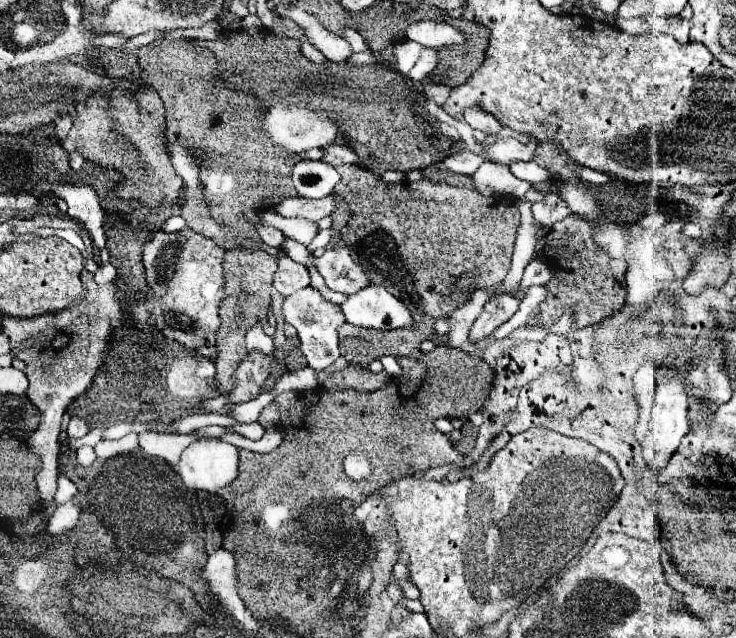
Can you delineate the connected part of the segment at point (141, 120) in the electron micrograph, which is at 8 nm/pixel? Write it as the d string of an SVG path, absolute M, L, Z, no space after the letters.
M144 87L144 91L140 91L138 97L132 97L130 91L114 89L112 93L98 93L92 99L88 99L88 139L78 141L74 149L80 151L86 161L92 161L102 169L112 169L120 175L120 181L114 187L114 193L120 199L138 201L146 209L170 207L182 201L184 181L172 167L170 155L164 145L164 133L166 133L166 109L154 89Z

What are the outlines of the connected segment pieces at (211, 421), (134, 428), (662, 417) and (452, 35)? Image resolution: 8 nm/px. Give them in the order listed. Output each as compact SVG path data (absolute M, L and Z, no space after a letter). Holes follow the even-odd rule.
M192 414L170 424L168 428L173 434L185 434L189 431L210 425L231 426L240 425L238 421L227 415L217 414Z
M119 422L104 427L104 437L109 440L119 439L132 432L144 433L151 431L147 424Z
M670 383L670 385L658 387L656 397L654 397L654 407L652 407L652 421L656 425L650 427L650 433L642 441L642 455L644 455L644 461L650 467L650 471L656 475L668 465L668 461L676 453L682 437L688 433L688 395L684 391L684 385ZM674 393L680 393L680 395L674 397Z
M418 21L406 29L406 37L424 45L424 47L440 47L448 43L462 43L462 35L450 27L448 23L434 21Z

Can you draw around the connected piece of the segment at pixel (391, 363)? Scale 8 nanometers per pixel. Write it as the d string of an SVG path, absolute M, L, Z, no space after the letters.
M386 355L386 357L380 357L378 359L380 363L382 363L382 367L384 367L384 371L388 373L388 375L402 375L402 369L398 367L398 363L396 363L396 359L394 357L390 357L390 355Z

